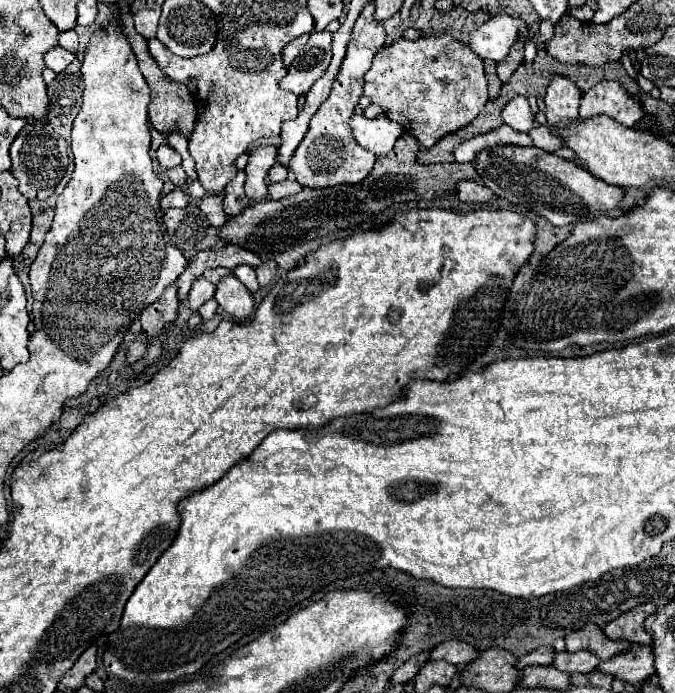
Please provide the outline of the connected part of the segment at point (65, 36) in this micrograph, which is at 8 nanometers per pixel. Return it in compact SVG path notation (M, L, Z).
M76 30L60 32L60 46L66 48L68 52L76 54L76 50L78 50L78 34L76 34Z

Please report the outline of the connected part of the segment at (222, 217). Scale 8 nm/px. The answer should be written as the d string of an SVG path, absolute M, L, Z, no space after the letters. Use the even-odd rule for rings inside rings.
M208 194L200 202L200 210L208 216L210 226L214 226L214 228L222 228L226 224L226 214L224 214L224 208L222 208L222 198L224 198L222 194Z

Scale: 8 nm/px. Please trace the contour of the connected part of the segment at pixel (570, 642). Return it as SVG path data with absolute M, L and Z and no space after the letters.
M588 624L582 630L576 630L566 636L566 650L568 652L588 650L588 652L596 654L600 660L610 660L610 658L618 656L620 652L628 652L628 648L630 648L630 642L610 640L596 624Z

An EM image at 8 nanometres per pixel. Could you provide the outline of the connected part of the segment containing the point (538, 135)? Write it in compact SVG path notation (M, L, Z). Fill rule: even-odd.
M536 126L536 128L532 128L532 130L528 132L528 136L532 138L532 142L534 142L536 148L542 148L542 150L546 150L546 152L556 152L558 148L566 146L564 138L552 134L546 126Z

